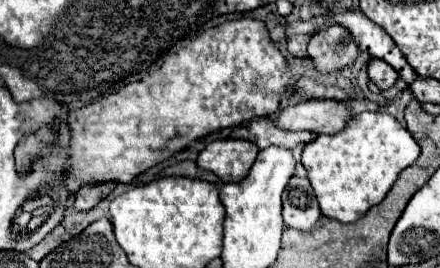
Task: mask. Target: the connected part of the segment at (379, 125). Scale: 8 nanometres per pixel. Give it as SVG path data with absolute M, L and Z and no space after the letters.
M361 113L337 135L319 135L307 143L301 163L317 195L321 213L341 223L361 219L369 207L379 205L387 191L393 187L399 173L415 163L419 145L399 121L387 113Z

